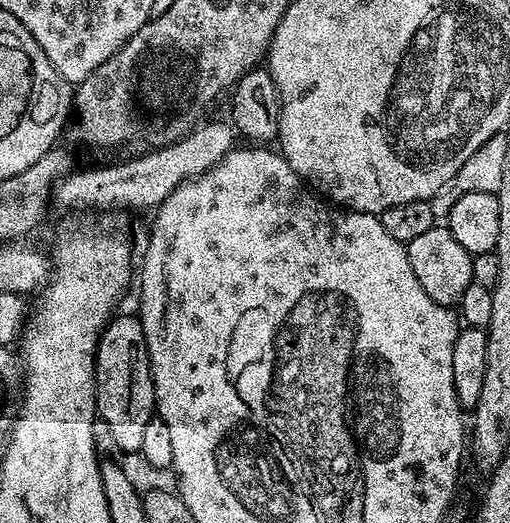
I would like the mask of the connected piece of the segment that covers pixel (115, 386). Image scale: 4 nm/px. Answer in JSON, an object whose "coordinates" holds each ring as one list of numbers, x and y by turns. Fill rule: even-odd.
{"coordinates":[[118,313,111,318,110,322,102,331,102,336,98,339,98,352,94,358,94,388,98,394,96,404,97,414,106,422,106,427,110,430,110,439,122,451,141,452,144,442,144,428,148,421,155,418,154,410,154,382,152,381,152,369,150,368,150,358,146,348,146,338,142,321,137,314,122,315]]}

